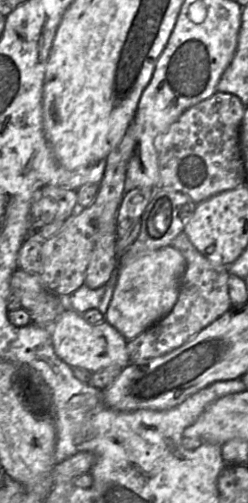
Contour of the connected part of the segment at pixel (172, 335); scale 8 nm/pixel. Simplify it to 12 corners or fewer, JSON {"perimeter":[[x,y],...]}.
{"perimeter":[[184,232],[178,299],[126,347],[130,363],[173,351],[232,307],[230,273]]}

